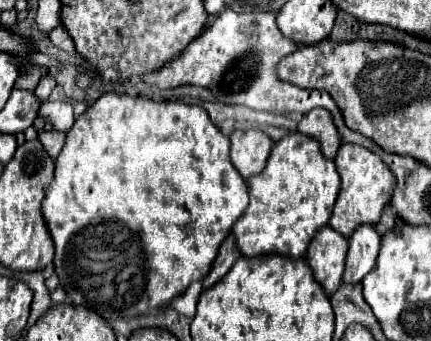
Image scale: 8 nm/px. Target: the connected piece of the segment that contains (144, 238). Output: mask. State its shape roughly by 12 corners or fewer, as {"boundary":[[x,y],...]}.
{"boundary":[[114,91],[42,215],[72,305],[166,307],[248,205],[198,105]]}

